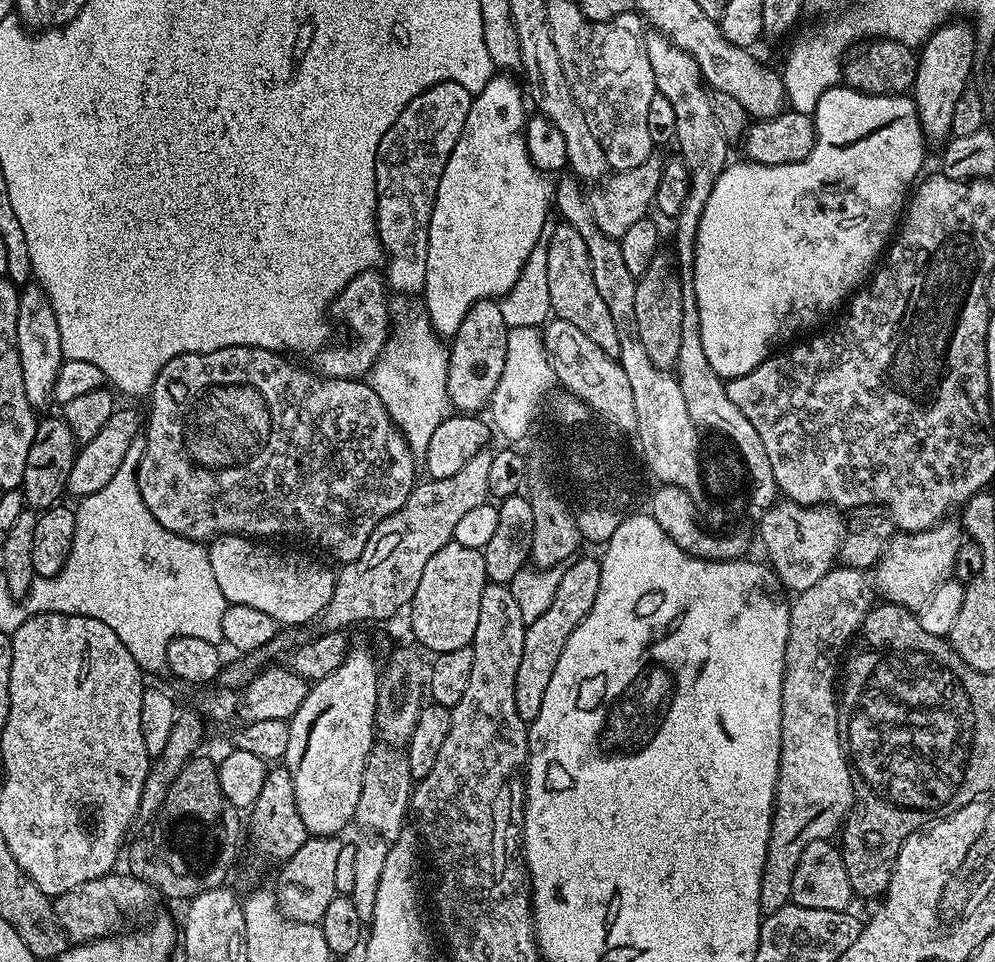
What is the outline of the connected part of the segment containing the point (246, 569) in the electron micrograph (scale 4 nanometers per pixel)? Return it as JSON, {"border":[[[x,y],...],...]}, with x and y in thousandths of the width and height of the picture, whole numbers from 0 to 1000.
{"border":[[[232,555],[218,556],[217,560],[212,562],[209,570],[209,579],[211,580],[211,593],[215,593],[215,601],[219,605],[219,613],[223,613],[225,623],[230,628],[242,628],[243,630],[255,630],[255,634],[263,634],[263,638],[271,638],[271,642],[277,644],[278,650],[285,649],[310,649],[314,643],[321,641],[325,637],[326,632],[332,626],[332,622],[336,617],[336,609],[338,608],[338,595],[335,591],[325,590],[322,586],[317,586],[314,582],[281,582],[281,578],[273,570],[268,570],[268,564],[258,563],[256,560],[247,557],[235,557]]]}

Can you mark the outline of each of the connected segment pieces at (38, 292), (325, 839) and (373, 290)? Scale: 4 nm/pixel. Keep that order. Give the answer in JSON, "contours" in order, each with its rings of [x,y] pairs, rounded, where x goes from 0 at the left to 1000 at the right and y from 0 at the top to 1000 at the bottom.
{"contours":[[[[32,293],[21,298],[18,307],[20,313],[16,359],[18,372],[22,376],[22,401],[26,401],[26,418],[30,418],[32,425],[40,426],[44,419],[52,416],[58,385],[65,376],[62,351],[58,351],[58,331],[54,331],[54,320],[50,318],[50,310],[39,295]]],[[[314,869],[290,894],[284,895],[281,906],[281,923],[277,927],[277,938],[281,947],[290,956],[298,956],[305,960],[321,960],[328,950],[328,942],[340,928],[336,921],[336,907],[342,887],[343,874],[338,869]]],[[[371,281],[359,287],[334,313],[332,317],[333,327],[338,327],[354,344],[358,358],[352,359],[350,366],[346,362],[334,361],[323,365],[317,371],[317,373],[319,372],[319,380],[317,379],[317,381],[320,384],[321,390],[336,395],[356,395],[369,392],[373,388],[374,377],[381,372],[386,357],[392,351],[390,299],[386,296],[386,291],[380,284],[381,282]]]]}

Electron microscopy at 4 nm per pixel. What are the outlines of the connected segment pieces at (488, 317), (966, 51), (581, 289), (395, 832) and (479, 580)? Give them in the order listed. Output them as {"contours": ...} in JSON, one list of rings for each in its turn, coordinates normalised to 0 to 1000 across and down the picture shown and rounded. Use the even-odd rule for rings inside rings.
{"contours":[[[[481,312],[472,318],[468,331],[464,331],[464,339],[460,339],[450,362],[450,418],[459,429],[478,430],[489,425],[490,416],[509,380],[513,361],[511,348],[513,342],[506,334],[505,322],[498,312]]],[[[954,23],[939,31],[939,35],[935,35],[933,43],[924,51],[921,83],[917,86],[916,99],[921,105],[921,117],[930,147],[937,149],[938,146],[945,152],[957,141],[959,109],[974,90],[973,78],[981,62],[981,46],[983,38],[976,24]]],[[[563,231],[549,249],[550,257],[550,292],[552,294],[553,318],[558,332],[574,335],[581,339],[597,360],[605,360],[605,364],[616,372],[622,371],[620,344],[616,332],[605,314],[601,300],[597,297],[594,285],[593,266],[590,264],[589,252],[577,235]]],[[[389,771],[379,772],[370,785],[364,805],[364,825],[360,825],[357,856],[371,861],[375,870],[397,874],[407,864],[406,847],[412,844],[415,818],[409,785]]],[[[457,563],[444,568],[444,572],[428,584],[420,613],[416,613],[412,637],[417,668],[423,675],[431,674],[434,680],[471,673],[476,655],[480,655],[480,634],[484,630],[484,613],[489,606],[491,601],[483,571]]]]}

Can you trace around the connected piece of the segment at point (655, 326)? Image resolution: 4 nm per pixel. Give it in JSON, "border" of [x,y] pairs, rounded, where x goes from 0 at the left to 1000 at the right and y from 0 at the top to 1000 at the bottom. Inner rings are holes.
{"border":[[[667,264],[658,266],[653,272],[653,277],[649,277],[649,281],[642,284],[639,300],[637,301],[637,325],[643,358],[653,376],[664,385],[678,384],[679,373],[682,371],[682,365],[689,350],[689,344],[687,344],[687,308],[689,312],[689,299],[688,296],[687,299],[683,296],[683,287],[679,284],[680,271],[675,266],[674,268],[667,266]]]}

